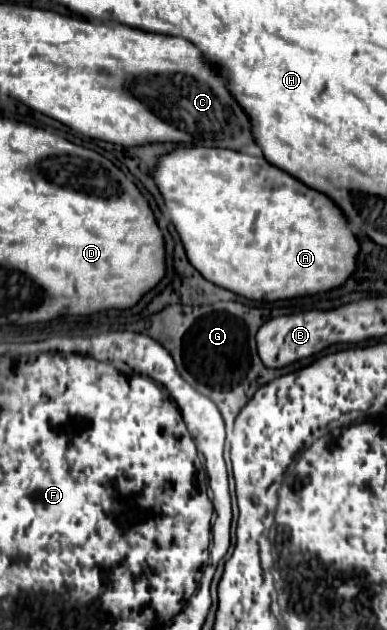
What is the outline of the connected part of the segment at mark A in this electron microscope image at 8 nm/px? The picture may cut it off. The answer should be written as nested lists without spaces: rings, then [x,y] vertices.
[[[178,146],[176,150],[162,154],[156,160],[156,168],[154,168],[154,184],[158,186],[166,208],[170,210],[170,222],[174,224],[184,252],[188,256],[188,262],[212,284],[232,290],[238,296],[244,296],[248,300],[264,300],[264,302],[274,302],[274,300],[284,300],[284,298],[296,298],[296,296],[306,296],[306,294],[316,294],[316,292],[326,292],[334,286],[340,286],[356,268],[356,254],[358,254],[358,240],[356,236],[350,232],[342,212],[332,204],[330,198],[326,198],[324,194],[304,186],[300,180],[292,178],[288,172],[272,166],[270,162],[266,162],[264,158],[256,158],[256,156],[248,156],[242,152],[234,152],[234,150],[226,150],[226,148],[212,148],[212,146]]]

